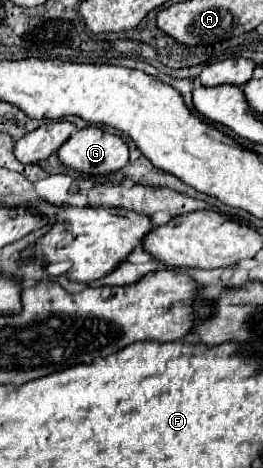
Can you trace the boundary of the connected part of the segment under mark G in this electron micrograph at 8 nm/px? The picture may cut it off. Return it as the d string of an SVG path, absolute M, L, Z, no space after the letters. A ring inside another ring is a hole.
M86 126L60 146L58 158L84 174L110 174L128 164L128 144L98 126Z

